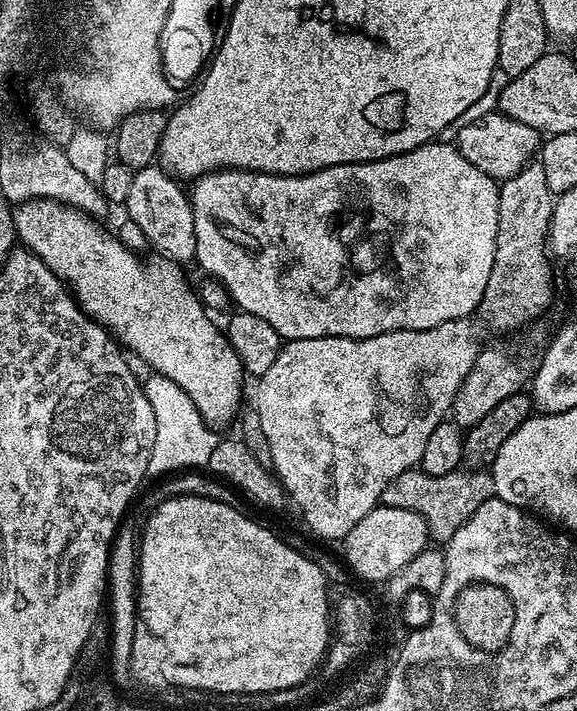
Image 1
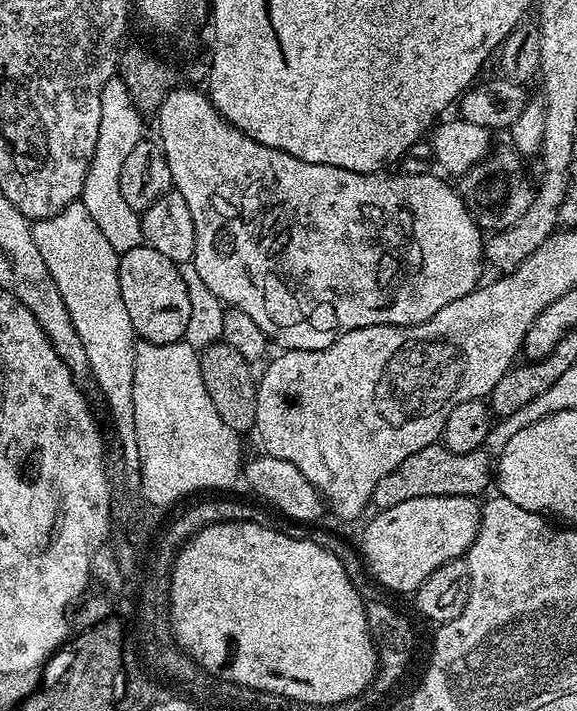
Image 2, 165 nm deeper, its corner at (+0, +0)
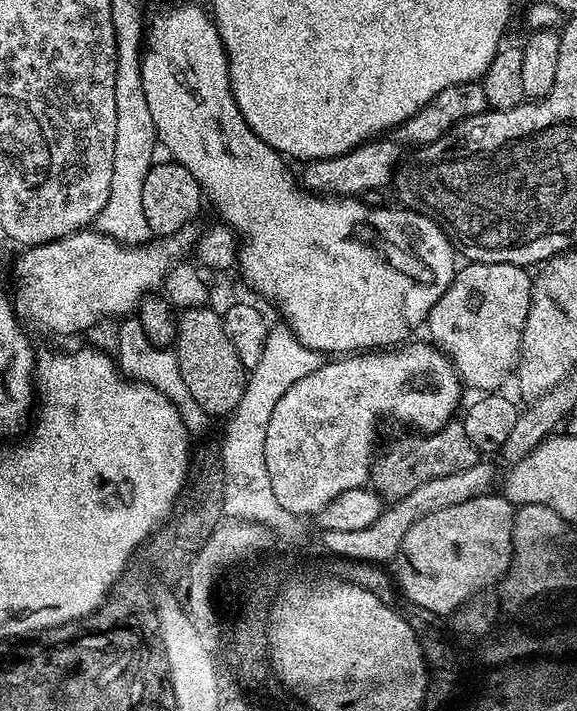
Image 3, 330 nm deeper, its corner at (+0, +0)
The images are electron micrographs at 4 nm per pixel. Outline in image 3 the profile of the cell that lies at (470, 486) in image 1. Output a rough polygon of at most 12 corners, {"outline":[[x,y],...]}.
{"outline":[[452,418],[400,436],[373,459],[370,484],[401,500],[430,478],[477,461]]}

